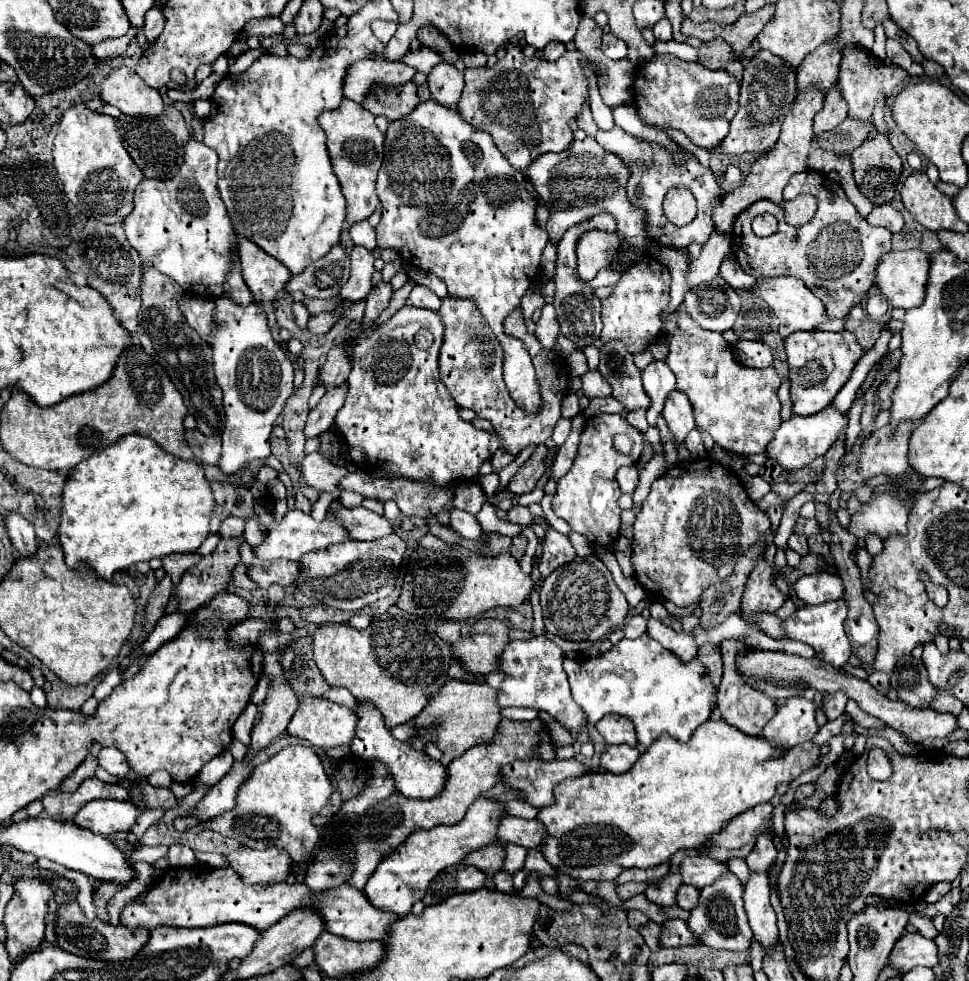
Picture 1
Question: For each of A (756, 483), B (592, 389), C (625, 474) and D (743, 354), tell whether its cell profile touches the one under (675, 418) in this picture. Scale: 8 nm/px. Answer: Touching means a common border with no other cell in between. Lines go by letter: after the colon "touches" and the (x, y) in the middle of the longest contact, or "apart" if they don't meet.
A: apart
B: apart
C: apart
D: apart

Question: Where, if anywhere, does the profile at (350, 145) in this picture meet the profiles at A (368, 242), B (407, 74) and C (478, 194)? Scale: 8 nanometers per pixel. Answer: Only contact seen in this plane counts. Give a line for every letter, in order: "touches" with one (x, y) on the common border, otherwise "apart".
A: touches (358, 223)
B: touches (353, 99)
C: touches (379, 170)

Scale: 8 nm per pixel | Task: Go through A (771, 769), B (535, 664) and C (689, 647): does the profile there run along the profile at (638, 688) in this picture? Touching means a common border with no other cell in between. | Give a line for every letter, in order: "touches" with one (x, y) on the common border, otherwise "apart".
A: touches (674, 737)
B: touches (571, 692)
C: touches (669, 649)

